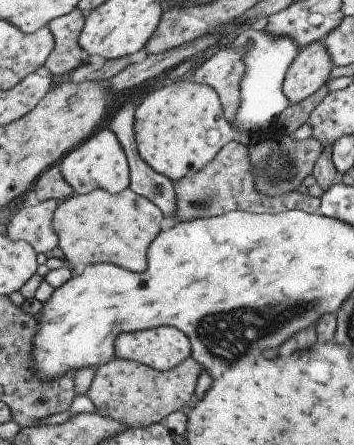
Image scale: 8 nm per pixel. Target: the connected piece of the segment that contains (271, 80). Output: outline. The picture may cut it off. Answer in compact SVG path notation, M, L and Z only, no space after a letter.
M249 26L232 35L231 48L243 49L245 72L239 83L239 106L235 111L233 125L235 130L245 130L256 136L256 131L274 126L282 109L289 105L281 90L281 83L287 67L293 61L300 46L290 38L268 36L263 31L254 31Z

